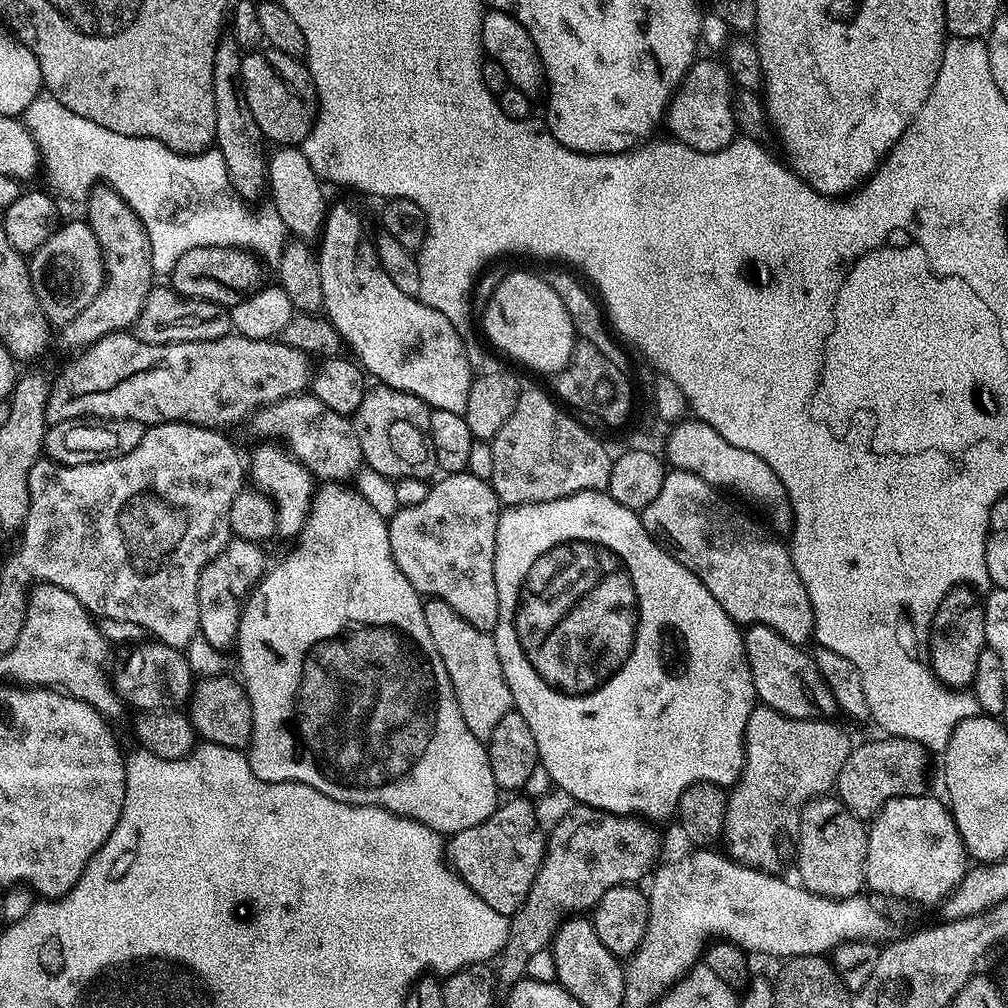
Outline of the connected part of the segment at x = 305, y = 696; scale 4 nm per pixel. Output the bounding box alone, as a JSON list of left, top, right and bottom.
[234,482,498,834]

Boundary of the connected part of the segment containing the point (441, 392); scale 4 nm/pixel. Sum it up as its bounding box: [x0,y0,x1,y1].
[316,204,474,414]

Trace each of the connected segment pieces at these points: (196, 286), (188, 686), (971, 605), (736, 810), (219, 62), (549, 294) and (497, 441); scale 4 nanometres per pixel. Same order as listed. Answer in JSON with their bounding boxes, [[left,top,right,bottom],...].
[[170,246,261,306],[114,642,194,713],[928,586,984,690],[722,706,854,873],[214,38,268,201],[484,272,578,372],[490,388,613,505]]

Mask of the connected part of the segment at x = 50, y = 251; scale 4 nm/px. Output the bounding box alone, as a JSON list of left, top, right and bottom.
[28,219,106,326]

